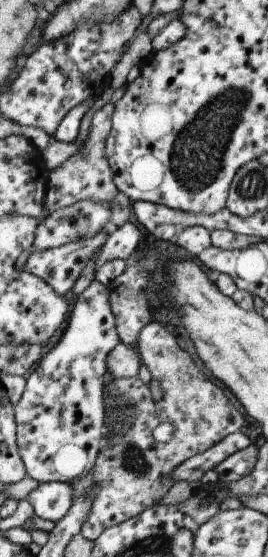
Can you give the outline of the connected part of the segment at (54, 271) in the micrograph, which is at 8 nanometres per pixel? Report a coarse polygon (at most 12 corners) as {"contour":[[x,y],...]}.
{"contour":[[106,225],[91,238],[43,252],[31,250],[22,270],[65,296],[95,250]]}

